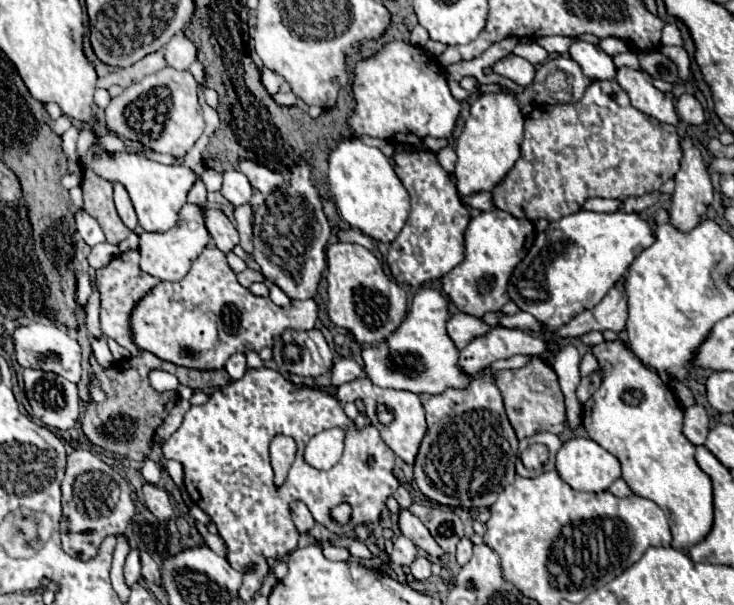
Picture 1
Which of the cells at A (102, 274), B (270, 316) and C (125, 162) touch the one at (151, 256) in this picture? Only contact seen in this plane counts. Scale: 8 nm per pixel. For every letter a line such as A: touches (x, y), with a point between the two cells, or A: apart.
A: touches (146, 271)
B: touches (189, 268)
C: touches (171, 228)

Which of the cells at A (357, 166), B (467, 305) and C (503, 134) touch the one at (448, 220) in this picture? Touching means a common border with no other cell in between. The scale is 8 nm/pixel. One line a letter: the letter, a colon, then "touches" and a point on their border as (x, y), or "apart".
A: touches (409, 201)
B: touches (463, 250)
C: touches (456, 187)

